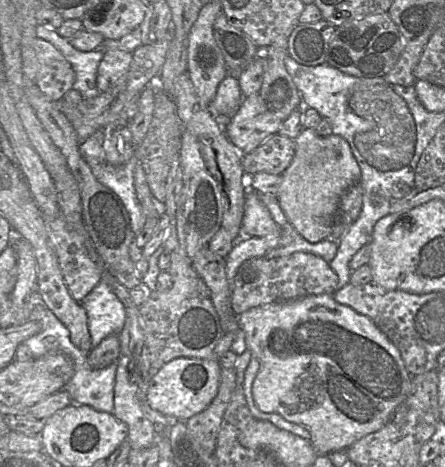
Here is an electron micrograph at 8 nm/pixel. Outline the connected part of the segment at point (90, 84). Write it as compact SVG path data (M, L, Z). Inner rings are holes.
M43 25L37 26L36 36L51 43L71 64L75 72L75 82L72 88L77 90L83 99L95 98L99 95L96 76L103 58L103 51L100 47L89 52L79 51L70 44L69 40L61 37L56 30Z

